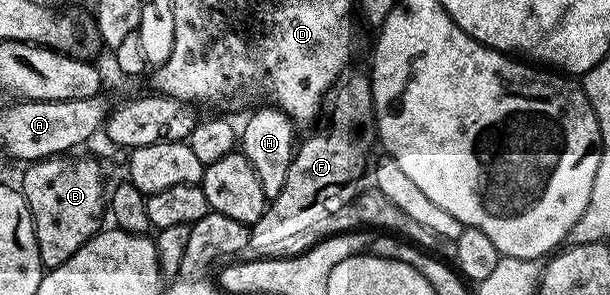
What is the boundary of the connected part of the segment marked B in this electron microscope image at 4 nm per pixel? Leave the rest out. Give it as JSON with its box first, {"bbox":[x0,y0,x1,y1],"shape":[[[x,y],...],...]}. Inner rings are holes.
{"bbox":[21,154,105,269],"shape":[[[79,154],[52,156],[50,160],[28,163],[23,172],[21,191],[33,218],[37,250],[44,269],[69,262],[85,242],[101,230],[99,219],[105,216],[103,172],[95,160]]]}

